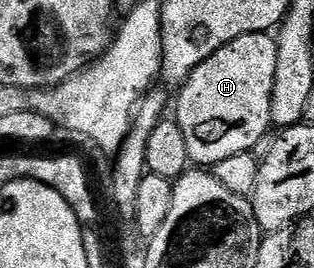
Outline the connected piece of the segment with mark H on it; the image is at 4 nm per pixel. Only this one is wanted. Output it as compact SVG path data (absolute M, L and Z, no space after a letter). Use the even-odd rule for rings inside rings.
M270 33L240 35L204 59L181 86L176 120L195 166L213 167L220 159L257 150L266 132L271 132L277 50L277 40Z

